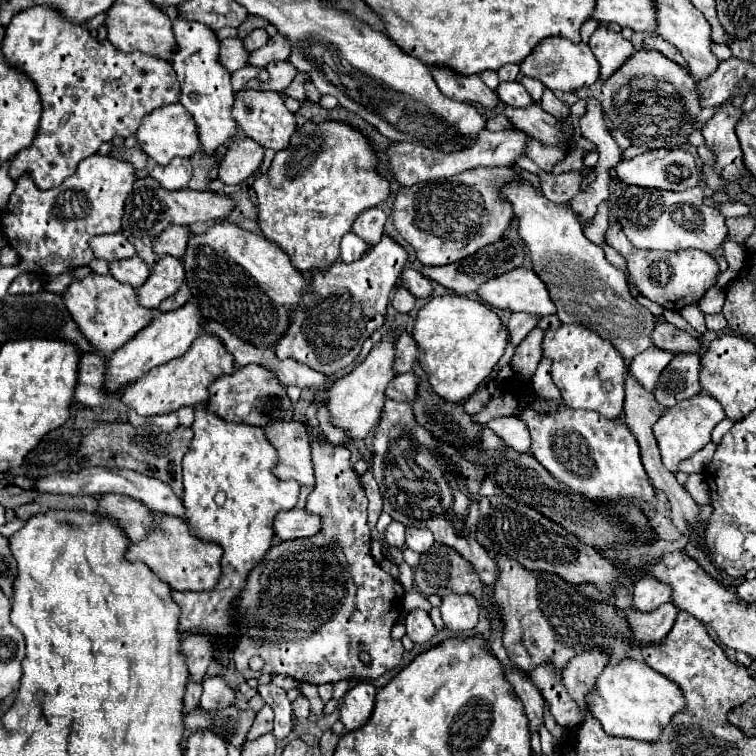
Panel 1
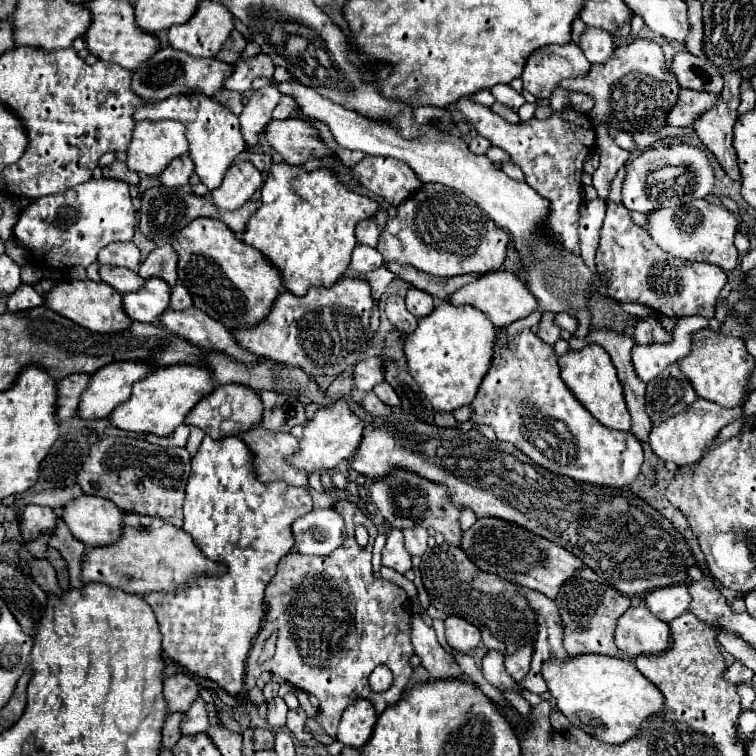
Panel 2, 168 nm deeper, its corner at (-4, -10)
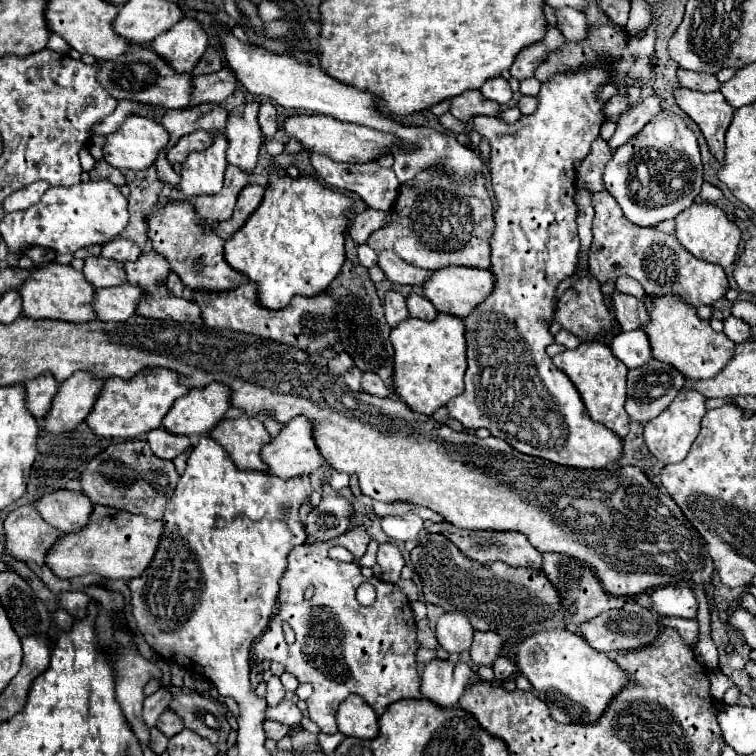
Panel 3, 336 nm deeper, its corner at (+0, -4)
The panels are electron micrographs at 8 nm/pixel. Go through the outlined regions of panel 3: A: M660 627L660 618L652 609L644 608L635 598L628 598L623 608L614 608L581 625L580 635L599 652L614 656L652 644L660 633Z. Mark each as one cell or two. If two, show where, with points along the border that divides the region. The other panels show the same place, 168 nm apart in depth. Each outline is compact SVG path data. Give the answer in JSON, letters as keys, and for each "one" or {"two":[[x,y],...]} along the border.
{"A":"one"}

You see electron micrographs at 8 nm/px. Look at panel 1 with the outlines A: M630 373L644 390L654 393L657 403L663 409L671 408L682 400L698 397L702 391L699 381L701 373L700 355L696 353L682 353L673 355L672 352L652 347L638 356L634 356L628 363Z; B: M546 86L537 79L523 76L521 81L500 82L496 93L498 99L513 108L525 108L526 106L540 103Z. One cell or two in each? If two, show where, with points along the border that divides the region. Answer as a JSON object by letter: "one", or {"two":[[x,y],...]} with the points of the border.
{"A":{"two":[[674,355],[660,372],[654,393]]},"B":{"two":[[520,81],[527,92],[535,103]]}}

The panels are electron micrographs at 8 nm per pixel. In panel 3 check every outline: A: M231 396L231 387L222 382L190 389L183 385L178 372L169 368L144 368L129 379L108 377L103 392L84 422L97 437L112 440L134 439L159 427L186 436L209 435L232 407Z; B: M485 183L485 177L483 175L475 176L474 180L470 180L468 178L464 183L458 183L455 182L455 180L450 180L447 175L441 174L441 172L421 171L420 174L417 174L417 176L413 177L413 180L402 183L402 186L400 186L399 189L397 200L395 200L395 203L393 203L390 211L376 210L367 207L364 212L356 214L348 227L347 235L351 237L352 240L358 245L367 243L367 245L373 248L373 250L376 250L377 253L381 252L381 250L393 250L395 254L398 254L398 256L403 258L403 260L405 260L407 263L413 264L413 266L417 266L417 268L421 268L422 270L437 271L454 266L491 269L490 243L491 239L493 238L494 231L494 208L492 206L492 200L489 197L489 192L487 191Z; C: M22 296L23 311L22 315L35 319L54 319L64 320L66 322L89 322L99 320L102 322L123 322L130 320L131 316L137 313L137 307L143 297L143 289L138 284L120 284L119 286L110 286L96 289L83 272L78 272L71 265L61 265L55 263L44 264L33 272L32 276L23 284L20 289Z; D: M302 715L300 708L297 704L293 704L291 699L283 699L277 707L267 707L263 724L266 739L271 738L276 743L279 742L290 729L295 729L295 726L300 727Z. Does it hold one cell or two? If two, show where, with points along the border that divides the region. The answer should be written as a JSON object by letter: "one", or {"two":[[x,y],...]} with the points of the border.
{"A":{"two":[[190,389],[172,404],[162,418],[162,426]]},"B":{"two":[[390,211],[389,222],[377,229],[366,242]]},"C":{"two":[[96,289],[91,303],[97,318]]},"D":{"two":[[265,719],[276,720],[290,728]]}}

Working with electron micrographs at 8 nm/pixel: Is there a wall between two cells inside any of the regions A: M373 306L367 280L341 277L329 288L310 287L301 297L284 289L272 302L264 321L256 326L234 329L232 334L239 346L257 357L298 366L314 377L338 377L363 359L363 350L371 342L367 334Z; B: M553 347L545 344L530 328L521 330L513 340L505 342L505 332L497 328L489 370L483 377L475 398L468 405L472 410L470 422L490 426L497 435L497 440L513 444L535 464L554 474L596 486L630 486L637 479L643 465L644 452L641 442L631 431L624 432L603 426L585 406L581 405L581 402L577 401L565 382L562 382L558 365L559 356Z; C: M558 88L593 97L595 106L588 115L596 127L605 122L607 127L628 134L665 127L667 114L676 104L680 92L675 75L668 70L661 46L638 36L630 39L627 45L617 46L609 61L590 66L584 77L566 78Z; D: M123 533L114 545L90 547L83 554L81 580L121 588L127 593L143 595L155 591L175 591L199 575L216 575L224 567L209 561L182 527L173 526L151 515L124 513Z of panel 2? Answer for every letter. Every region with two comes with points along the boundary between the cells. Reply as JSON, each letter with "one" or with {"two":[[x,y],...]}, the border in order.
{"A":"one","B":"one","C":"one","D":"one"}

